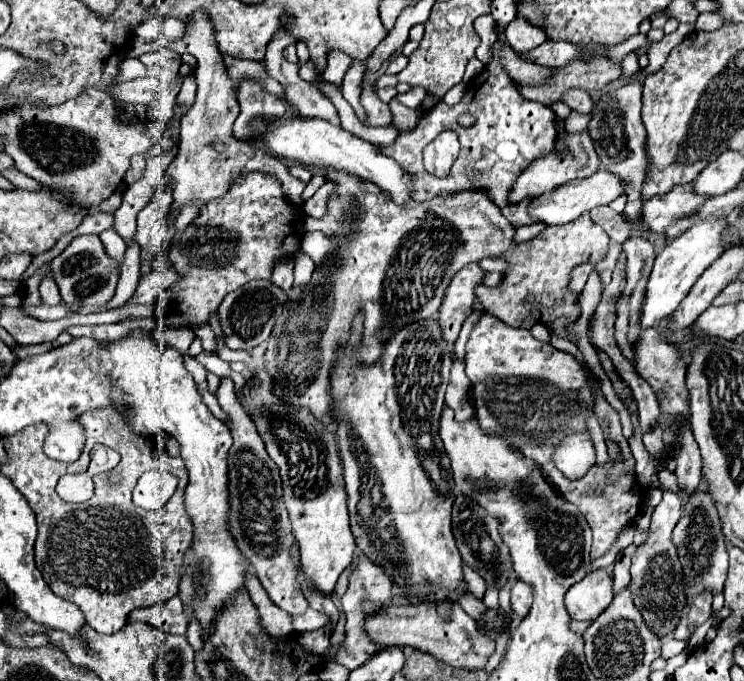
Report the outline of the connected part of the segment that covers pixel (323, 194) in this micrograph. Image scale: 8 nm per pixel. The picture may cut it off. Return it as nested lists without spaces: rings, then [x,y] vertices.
[[[330,178],[320,186],[320,190],[308,200],[308,202],[304,202],[304,210],[306,210],[306,214],[308,216],[312,216],[312,218],[322,218],[322,216],[326,216],[326,212],[328,212],[328,200],[332,198],[332,192],[336,190],[334,186],[338,186],[336,182],[330,182]]]

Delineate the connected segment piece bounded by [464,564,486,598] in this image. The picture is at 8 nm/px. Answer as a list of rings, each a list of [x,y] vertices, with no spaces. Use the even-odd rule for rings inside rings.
[[[464,564],[464,580],[466,580],[466,584],[468,584],[468,590],[470,590],[474,596],[478,596],[478,598],[484,596],[486,582],[482,580],[482,576],[476,576],[476,572],[474,572],[468,564]]]

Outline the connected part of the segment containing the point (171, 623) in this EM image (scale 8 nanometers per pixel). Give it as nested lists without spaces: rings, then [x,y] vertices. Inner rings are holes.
[[[176,594],[174,598],[170,598],[170,600],[162,602],[162,604],[134,610],[128,620],[148,622],[148,624],[156,626],[158,630],[162,630],[166,634],[184,634],[190,618],[188,618],[188,614],[184,610],[184,604],[182,604],[180,596]]]

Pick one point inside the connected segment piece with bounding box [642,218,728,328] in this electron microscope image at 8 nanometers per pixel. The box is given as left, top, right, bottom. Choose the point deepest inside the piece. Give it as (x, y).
(677, 267)

